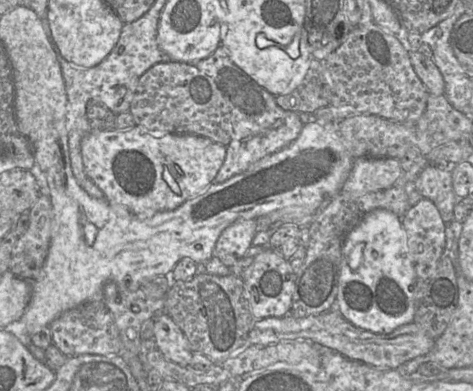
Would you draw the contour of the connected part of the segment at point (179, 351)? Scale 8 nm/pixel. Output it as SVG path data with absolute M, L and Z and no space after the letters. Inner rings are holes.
M162 312L153 318L154 336L157 349L163 356L182 367L187 367L192 353L189 341L172 318Z

